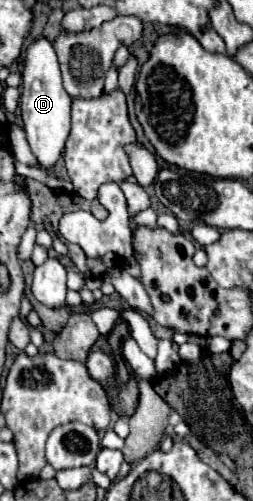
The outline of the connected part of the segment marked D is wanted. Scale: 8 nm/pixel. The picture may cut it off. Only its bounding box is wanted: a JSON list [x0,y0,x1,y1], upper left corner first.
[20,39,72,175]

